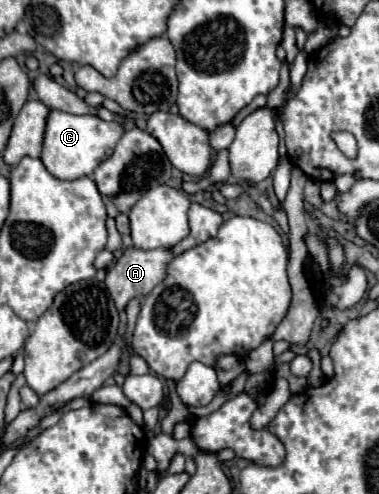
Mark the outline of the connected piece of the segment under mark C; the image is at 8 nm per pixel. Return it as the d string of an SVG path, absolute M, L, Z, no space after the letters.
M51 110L45 126L45 140L41 162L59 180L77 180L91 176L93 170L113 154L115 144L123 136L123 126L117 122L105 122L99 116L73 116L67 112Z

